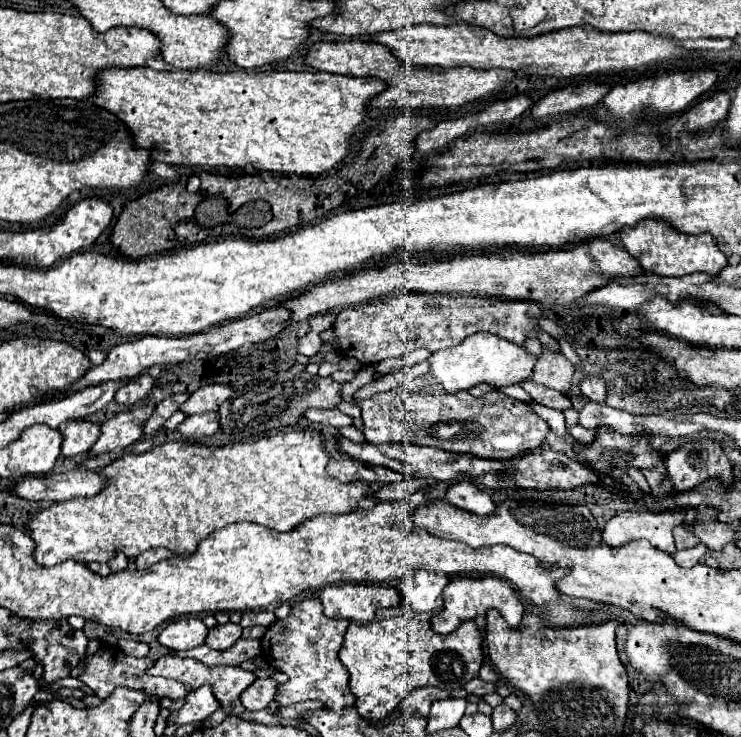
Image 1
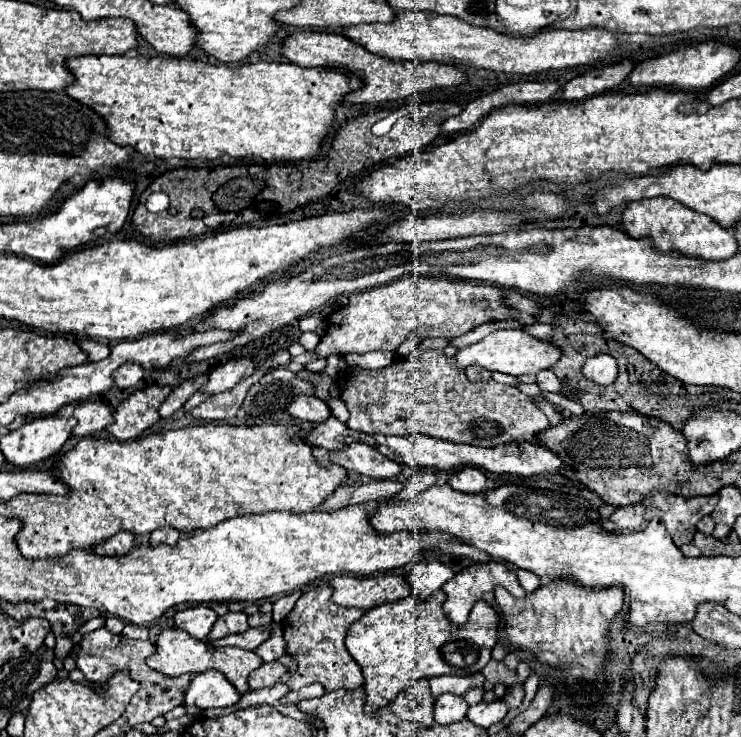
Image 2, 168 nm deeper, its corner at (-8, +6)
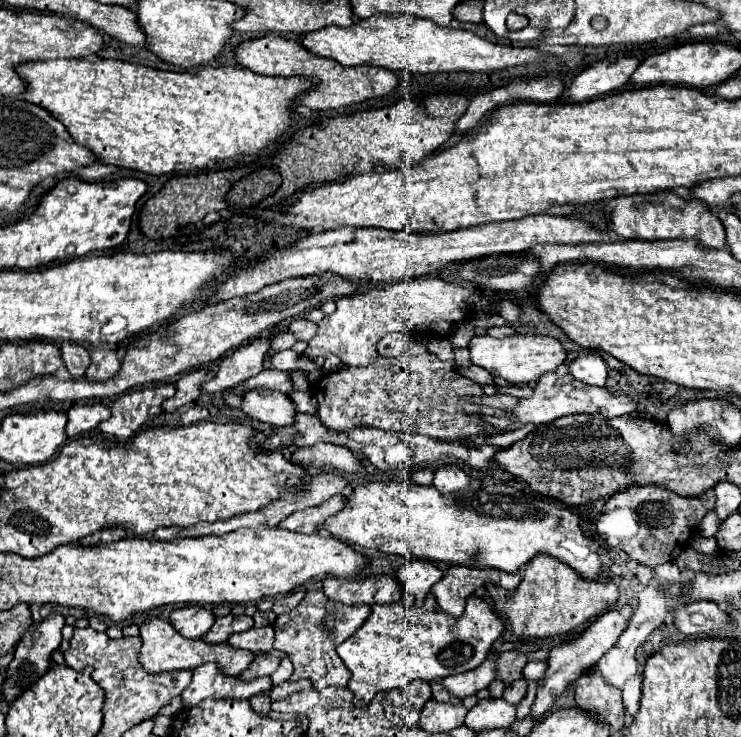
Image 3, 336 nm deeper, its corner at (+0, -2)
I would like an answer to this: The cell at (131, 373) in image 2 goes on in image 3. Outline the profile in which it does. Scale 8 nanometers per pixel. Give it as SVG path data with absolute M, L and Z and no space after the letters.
M90 348L92 364L86 370L86 378L92 382L110 380L120 370L120 360L112 348Z

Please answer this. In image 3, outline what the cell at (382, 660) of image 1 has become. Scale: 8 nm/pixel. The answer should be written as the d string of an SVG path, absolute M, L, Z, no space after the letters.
M428 594L424 600L424 606L404 604L402 600L396 604L372 606L372 612L366 618L366 622L348 640L338 644L336 652L344 660L346 668L352 672L348 688L354 692L354 704L356 706L368 706L378 692L402 688L412 680L432 682L432 680L442 680L446 676L454 676L454 674L474 670L476 666L480 666L486 660L492 644L498 640L502 630L504 630L502 620L478 596L468 598L466 610L460 618L452 618L452 616L444 616L444 612L438 610L434 596Z

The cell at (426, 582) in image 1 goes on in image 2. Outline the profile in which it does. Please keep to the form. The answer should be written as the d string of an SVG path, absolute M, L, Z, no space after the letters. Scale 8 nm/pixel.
M418 560L414 562L408 580L414 586L420 600L428 600L434 590L438 590L444 582L448 582L454 576L452 568L438 560Z

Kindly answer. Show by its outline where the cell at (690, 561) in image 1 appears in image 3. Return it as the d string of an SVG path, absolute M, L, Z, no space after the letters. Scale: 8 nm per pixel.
M710 511L704 516L698 525L698 532L704 537L714 537L720 526L720 519L714 511Z

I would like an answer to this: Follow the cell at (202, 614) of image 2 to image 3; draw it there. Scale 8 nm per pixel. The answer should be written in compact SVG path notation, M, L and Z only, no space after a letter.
M184 606L170 614L170 624L184 638L202 638L212 628L214 614L204 606Z

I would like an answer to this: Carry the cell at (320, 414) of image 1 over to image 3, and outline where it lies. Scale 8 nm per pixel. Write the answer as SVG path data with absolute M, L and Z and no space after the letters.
M252 390L244 394L242 410L254 420L272 426L290 426L296 420L296 404L282 392Z

